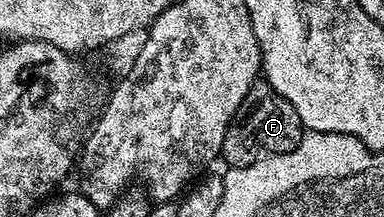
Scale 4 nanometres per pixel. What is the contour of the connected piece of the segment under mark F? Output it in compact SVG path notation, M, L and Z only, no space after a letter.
M260 80L249 88L245 100L241 100L241 108L237 108L225 132L221 158L227 161L228 167L232 167L248 166L272 154L288 154L297 148L304 133L297 108L293 108L293 104L289 104L289 100L278 94L266 80Z

